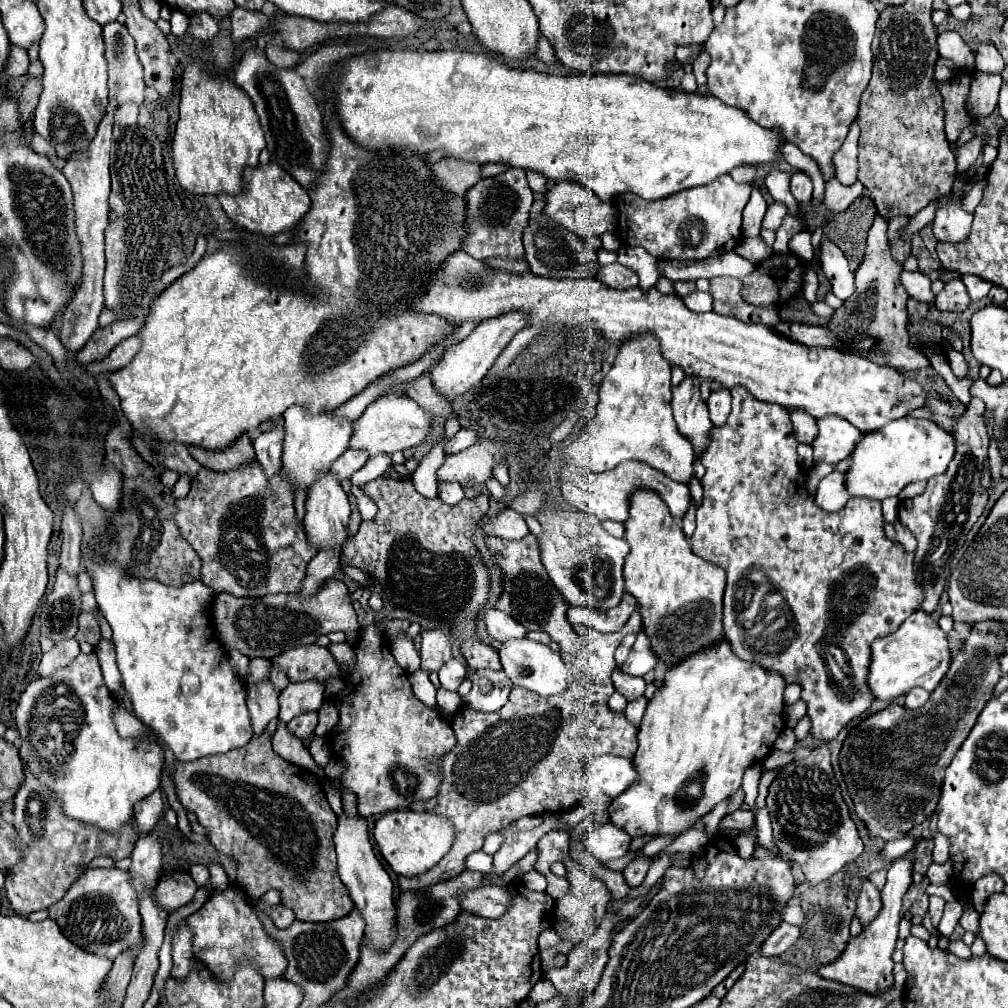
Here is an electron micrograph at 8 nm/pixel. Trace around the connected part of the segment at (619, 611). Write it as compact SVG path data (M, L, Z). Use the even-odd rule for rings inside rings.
M624 594L622 602L614 610L598 610L598 608L568 608L568 622L582 624L588 630L612 634L618 632L620 626L626 624L630 614L636 610L636 600L630 594Z

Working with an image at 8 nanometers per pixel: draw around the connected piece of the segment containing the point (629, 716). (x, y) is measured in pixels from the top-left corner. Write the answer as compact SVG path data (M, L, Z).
M640 698L640 700L634 700L634 702L628 702L626 710L624 710L624 716L626 720L632 724L632 726L638 726L642 722L642 716L644 716L644 710L646 710L646 698Z

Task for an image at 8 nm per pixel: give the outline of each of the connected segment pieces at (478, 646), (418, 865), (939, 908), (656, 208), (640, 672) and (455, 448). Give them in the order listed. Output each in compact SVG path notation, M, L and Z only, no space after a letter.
M386 476L368 482L362 488L362 492L376 502L378 514L372 520L362 520L356 536L352 536L344 546L344 560L360 568L362 572L374 576L394 606L412 610L422 616L434 616L438 618L438 622L448 624L450 634L456 638L456 644L460 646L462 656L466 658L472 672L480 668L500 670L502 664L498 660L498 652L476 636L476 616L490 594L490 572L484 566L482 556L472 542L472 534L488 512L488 496L482 494L476 500L464 498L458 504L448 506L438 496L424 498L422 494L418 494L410 478L396 480Z
M392 810L380 816L374 824L374 842L388 862L388 866L400 876L418 876L430 870L450 850L454 840L452 822L434 812L416 810Z
M930 896L930 910L928 910L928 914L930 914L930 920L932 920L932 926L934 926L934 928L938 926L940 918L942 918L944 904L946 904L944 900L936 900L936 896Z
M724 174L712 184L700 184L700 188L688 188L656 202L624 194L614 202L618 212L616 234L624 246L642 246L646 252L662 260L704 260L726 254L742 238L742 210L750 200L750 192L752 186L748 182L734 182Z
M638 632L638 638L632 646L632 652L628 654L628 660L618 666L620 672L628 674L628 676L644 676L646 672L650 672L656 666L656 656L650 650L650 640L644 632Z
M460 428L460 432L446 442L446 448L444 450L446 450L446 454L458 454L458 452L470 448L478 438L480 438L480 434L476 430Z

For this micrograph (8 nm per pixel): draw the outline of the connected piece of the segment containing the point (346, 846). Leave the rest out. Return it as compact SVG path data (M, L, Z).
M342 814L334 832L334 844L338 856L338 876L342 884L348 888L356 910L366 922L364 940L372 940L372 948L380 948L382 952L384 948L388 948L388 944L392 944L392 936L396 936L396 906L392 896L394 884L374 854L366 820L360 816L350 818Z

